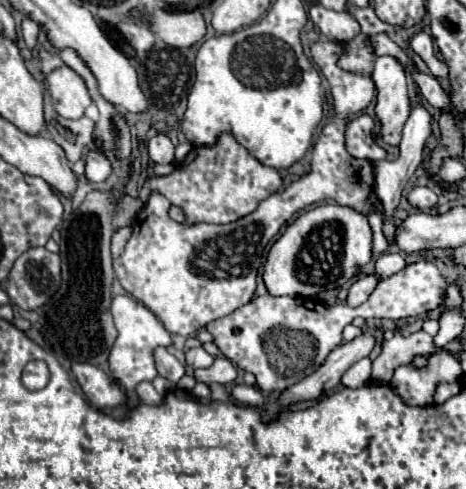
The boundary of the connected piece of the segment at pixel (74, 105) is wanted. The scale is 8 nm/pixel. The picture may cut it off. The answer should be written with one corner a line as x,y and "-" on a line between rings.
71,67
55,69
47,75
47,83
55,111
65,119
83,117
85,109
93,103
87,93
85,81

